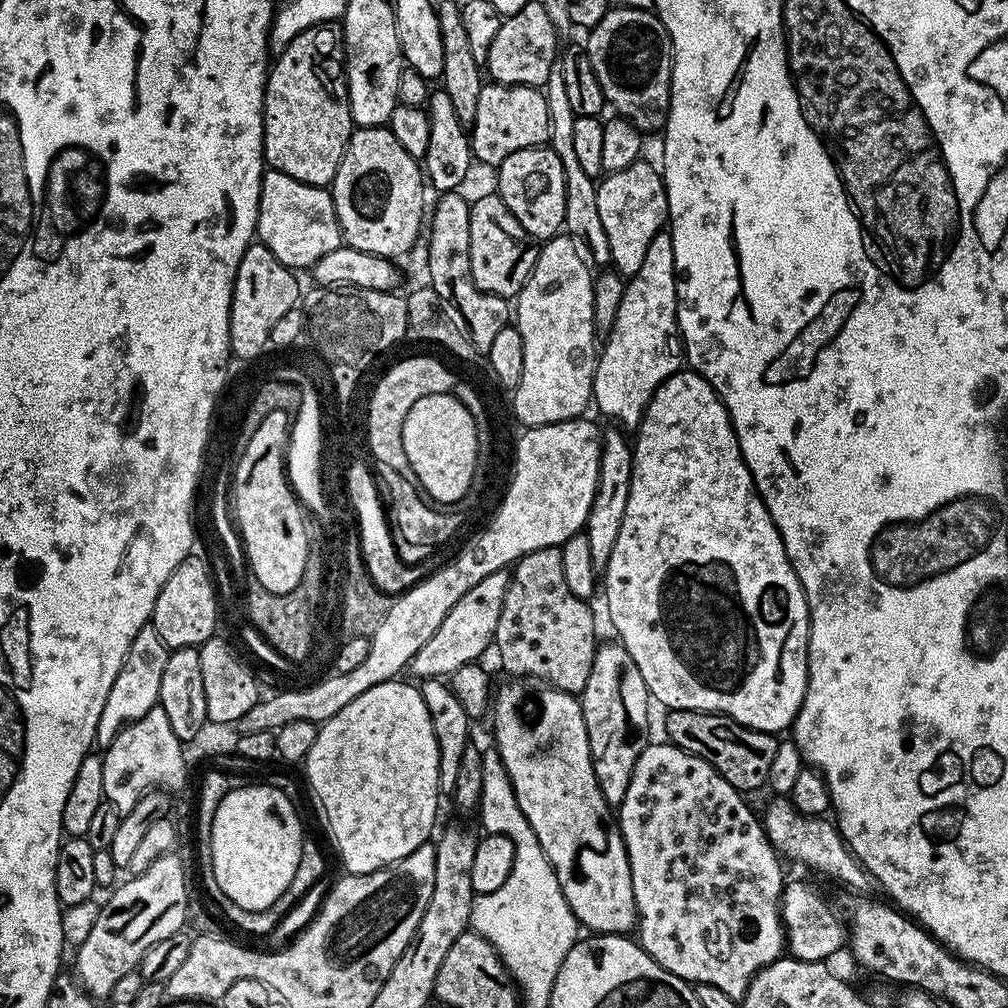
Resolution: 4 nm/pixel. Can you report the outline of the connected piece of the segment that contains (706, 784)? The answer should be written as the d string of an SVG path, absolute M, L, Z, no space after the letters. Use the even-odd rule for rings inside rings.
M671 742L664 744L649 743L642 750L642 754L636 759L634 774L630 778L630 786L626 786L626 798L618 806L618 827L620 836L628 851L628 861L632 867L632 885L634 886L634 902L636 903L636 918L638 921L638 943L645 948L670 974L688 981L695 986L697 984L709 984L718 986L718 990L730 994L737 1002L743 1001L750 982L766 966L781 959L786 952L786 937L784 935L784 923L780 920L780 895L784 892L786 875L780 869L781 857L775 846L768 841L764 832L764 826L759 815L752 813L752 808L747 804L745 797L739 788L730 786L726 778L716 769L711 768L706 761L694 754L684 752Z

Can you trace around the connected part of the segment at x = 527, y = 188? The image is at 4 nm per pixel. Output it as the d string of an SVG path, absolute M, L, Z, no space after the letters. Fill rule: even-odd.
M551 146L514 150L498 166L495 191L506 202L510 214L537 241L547 242L564 228L566 190L562 162Z

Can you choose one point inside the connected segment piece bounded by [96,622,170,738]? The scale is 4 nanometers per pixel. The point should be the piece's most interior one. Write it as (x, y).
(136, 689)

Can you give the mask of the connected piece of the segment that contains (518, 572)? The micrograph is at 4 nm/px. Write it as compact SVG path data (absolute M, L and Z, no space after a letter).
M560 548L534 550L520 557L510 572L494 639L494 651L500 655L500 664L509 672L509 677L539 682L562 692L583 693L590 678L597 647L590 606L587 600L578 598L570 591L570 586L566 586L566 574L562 574Z

